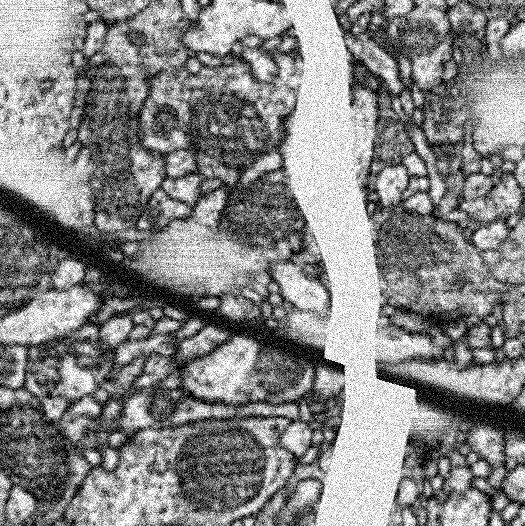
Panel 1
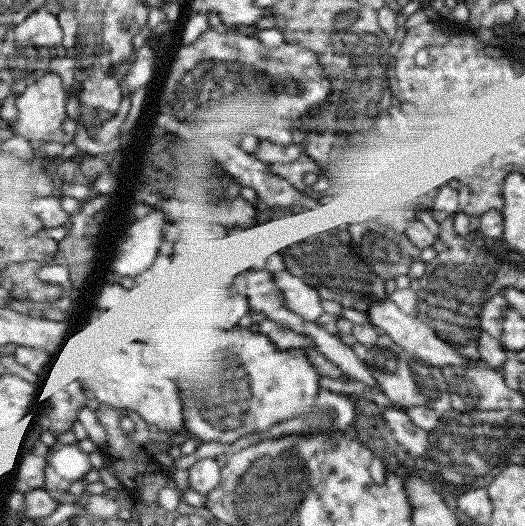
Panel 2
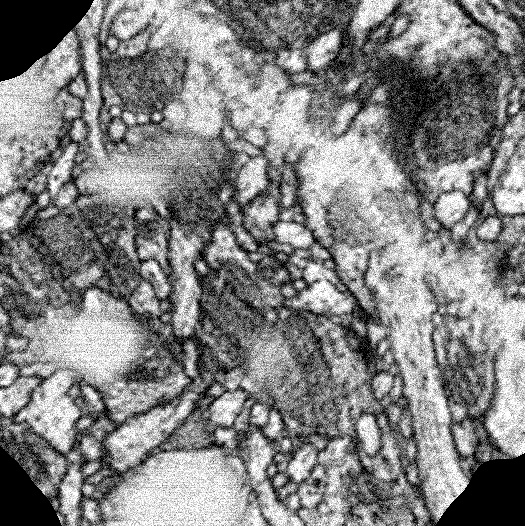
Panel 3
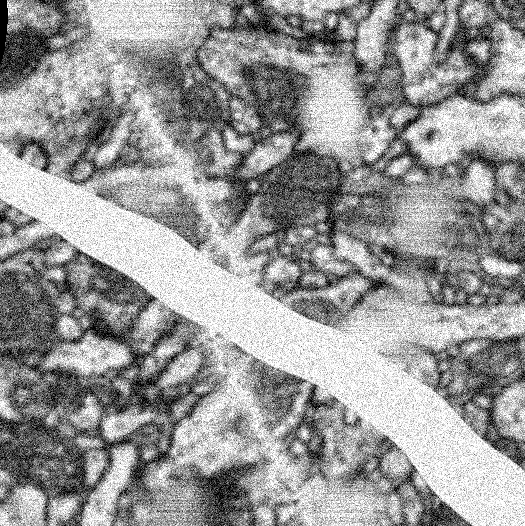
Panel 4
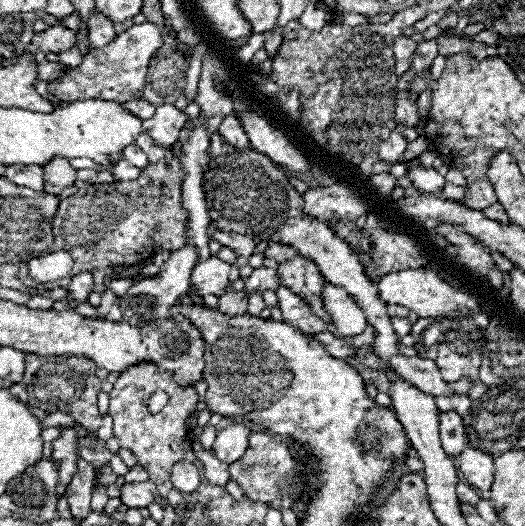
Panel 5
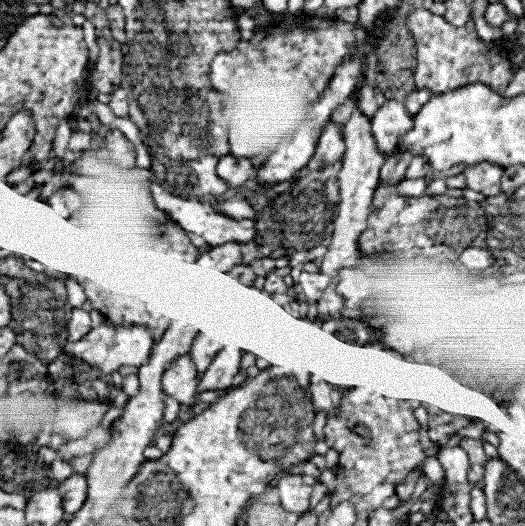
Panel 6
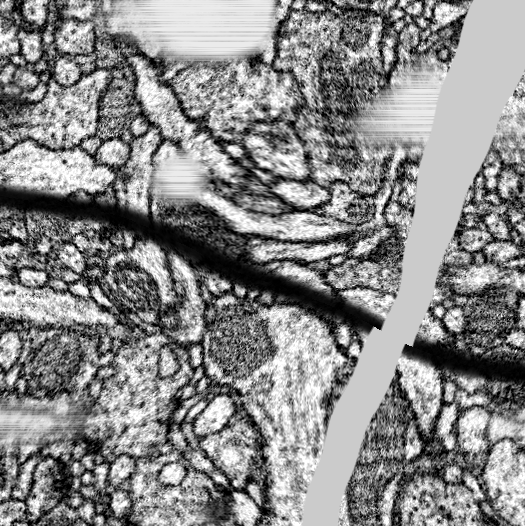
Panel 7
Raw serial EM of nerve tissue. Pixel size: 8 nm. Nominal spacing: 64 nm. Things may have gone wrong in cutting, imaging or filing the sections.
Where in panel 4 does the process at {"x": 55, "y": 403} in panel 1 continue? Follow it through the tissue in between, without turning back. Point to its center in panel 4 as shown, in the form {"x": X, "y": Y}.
{"x": 83, "y": 443}

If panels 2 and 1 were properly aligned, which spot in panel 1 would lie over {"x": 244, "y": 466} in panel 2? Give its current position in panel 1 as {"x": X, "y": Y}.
{"x": 255, "y": 435}

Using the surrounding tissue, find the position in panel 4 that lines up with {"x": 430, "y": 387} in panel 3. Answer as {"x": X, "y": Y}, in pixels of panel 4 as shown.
{"x": 493, "y": 328}

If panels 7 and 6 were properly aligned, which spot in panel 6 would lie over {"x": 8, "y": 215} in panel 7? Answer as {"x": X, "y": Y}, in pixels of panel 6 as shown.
{"x": 503, "y": 234}

